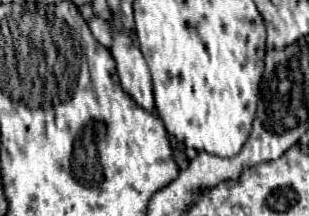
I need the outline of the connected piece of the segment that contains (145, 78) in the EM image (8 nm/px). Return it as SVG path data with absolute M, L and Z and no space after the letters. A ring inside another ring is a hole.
M124 32L114 34L114 44L110 48L116 68L120 74L122 88L134 98L134 102L146 110L154 110L152 96L152 78L148 64L140 52L140 48L132 42L132 38Z

